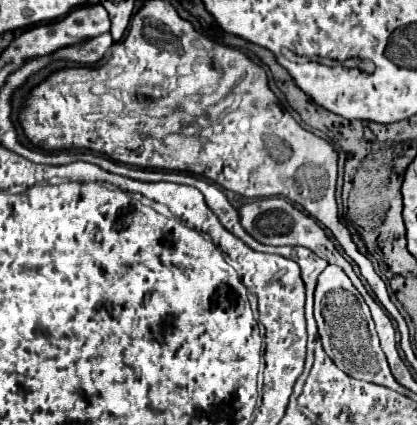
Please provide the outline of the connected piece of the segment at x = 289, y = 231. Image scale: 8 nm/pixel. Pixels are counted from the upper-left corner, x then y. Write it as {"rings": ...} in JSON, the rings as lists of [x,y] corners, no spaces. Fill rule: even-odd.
{"rings":[[[264,198],[264,200],[256,200],[256,202],[250,202],[246,206],[240,208],[240,214],[242,214],[242,226],[246,228],[246,232],[250,232],[258,242],[262,244],[272,244],[272,246],[304,246],[304,248],[310,248],[314,254],[318,254],[320,258],[328,260],[330,264],[336,264],[340,266],[346,276],[352,280],[352,284],[356,286],[356,290],[362,294],[362,298],[366,300],[366,304],[370,306],[370,312],[384,312],[384,308],[368,294],[368,290],[364,288],[364,284],[360,282],[360,278],[354,274],[350,262],[336,250],[336,246],[330,242],[330,238],[326,236],[326,232],[318,226],[318,222],[308,216],[306,212],[298,210],[296,206],[292,206],[288,200],[284,198]]]}

